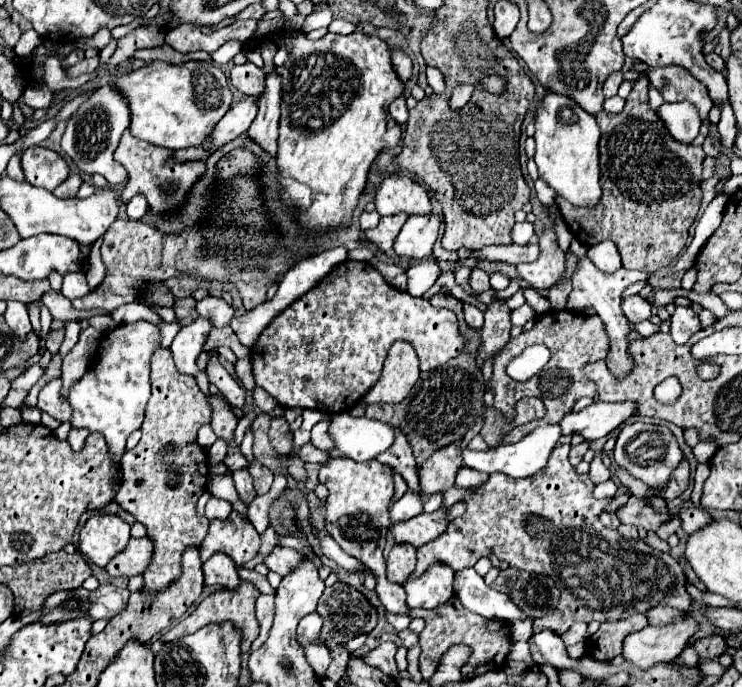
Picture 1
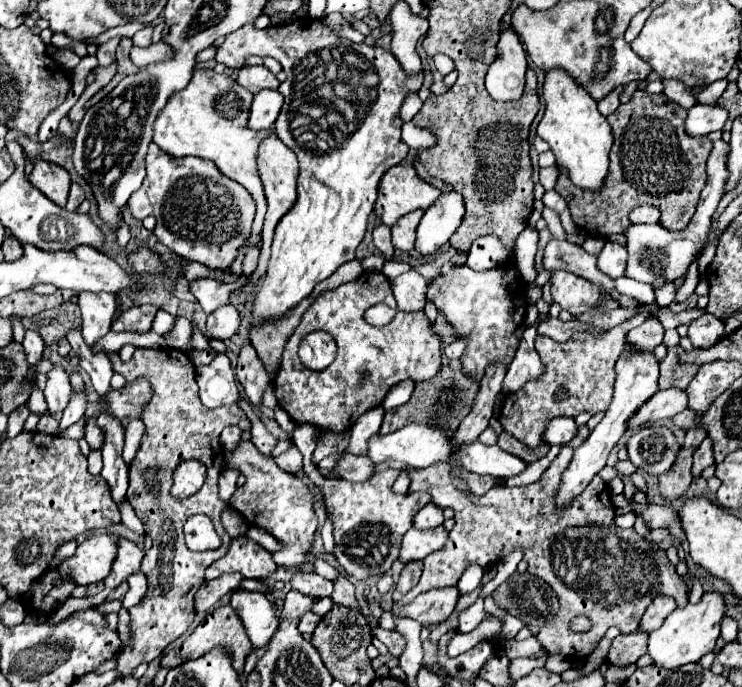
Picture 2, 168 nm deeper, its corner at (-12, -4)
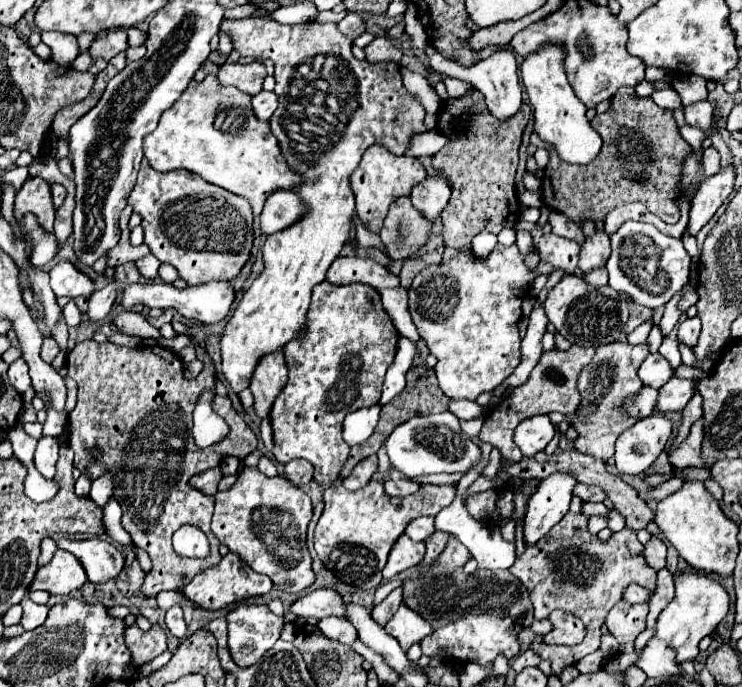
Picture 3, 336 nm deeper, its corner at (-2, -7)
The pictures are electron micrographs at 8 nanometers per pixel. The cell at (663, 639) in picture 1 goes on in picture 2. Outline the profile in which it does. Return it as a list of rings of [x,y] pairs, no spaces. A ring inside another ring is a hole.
[[[704,592],[698,604],[688,604],[684,608],[676,608],[664,624],[650,632],[648,636],[648,654],[652,656],[654,664],[660,668],[678,668],[688,662],[698,662],[704,654],[712,652],[716,646],[716,640],[720,636],[720,622],[726,616],[726,604],[724,596],[714,592]]]

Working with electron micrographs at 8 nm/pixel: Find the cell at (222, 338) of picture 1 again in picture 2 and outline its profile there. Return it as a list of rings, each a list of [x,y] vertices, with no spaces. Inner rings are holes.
[[[193,325],[192,341],[190,350],[204,350],[209,347],[209,340],[202,334],[196,325]]]

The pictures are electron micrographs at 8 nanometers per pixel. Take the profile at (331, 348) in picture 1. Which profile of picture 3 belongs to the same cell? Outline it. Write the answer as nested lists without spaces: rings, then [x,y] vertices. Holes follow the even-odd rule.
[[[320,283],[312,291],[312,303],[306,313],[306,327],[302,335],[294,337],[284,347],[286,365],[290,369],[288,383],[274,401],[270,421],[274,427],[274,457],[278,463],[304,457],[314,465],[314,479],[320,485],[330,485],[338,479],[342,465],[348,459],[350,447],[342,441],[342,421],[350,411],[376,405],[380,401],[382,383],[388,367],[396,357],[398,331],[394,329],[388,313],[382,309],[380,293],[366,283],[332,285]]]

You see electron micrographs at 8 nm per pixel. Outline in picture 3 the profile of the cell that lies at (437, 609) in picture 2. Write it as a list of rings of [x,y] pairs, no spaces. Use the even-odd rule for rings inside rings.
[[[400,605],[400,609],[394,613],[394,617],[384,625],[386,633],[398,639],[404,651],[410,649],[412,643],[422,641],[432,631],[430,621],[426,621],[418,611],[410,609],[408,605]]]

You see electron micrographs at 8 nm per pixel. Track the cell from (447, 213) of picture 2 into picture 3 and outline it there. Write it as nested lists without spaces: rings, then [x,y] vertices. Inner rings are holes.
[[[428,177],[428,181],[422,181],[412,189],[410,199],[412,199],[412,205],[428,221],[434,221],[436,217],[440,217],[442,209],[448,205],[450,185],[444,177]]]

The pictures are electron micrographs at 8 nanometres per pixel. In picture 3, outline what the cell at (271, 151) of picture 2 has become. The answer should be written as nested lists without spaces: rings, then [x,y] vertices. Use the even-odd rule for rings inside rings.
[[[276,189],[264,203],[264,209],[260,213],[260,231],[262,235],[270,235],[276,231],[286,229],[286,225],[292,225],[298,221],[298,217],[306,211],[302,201],[294,191],[288,189]]]

